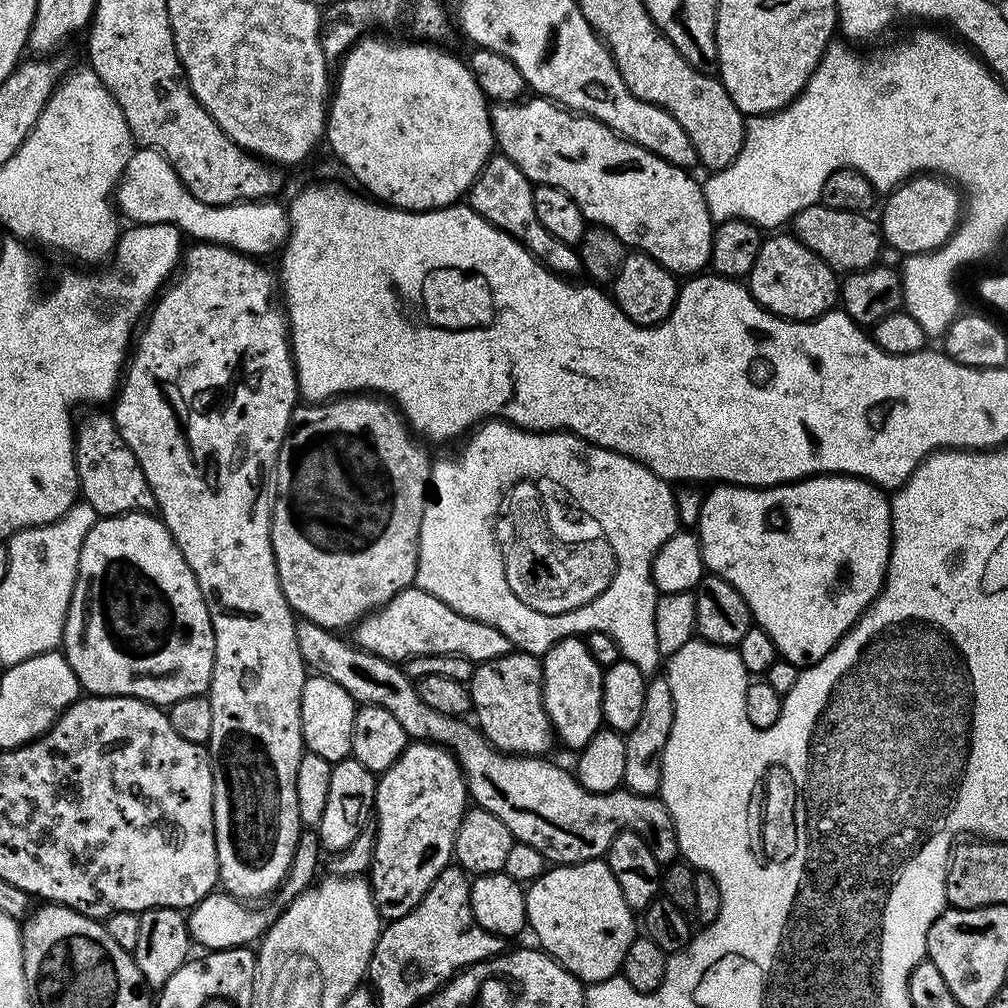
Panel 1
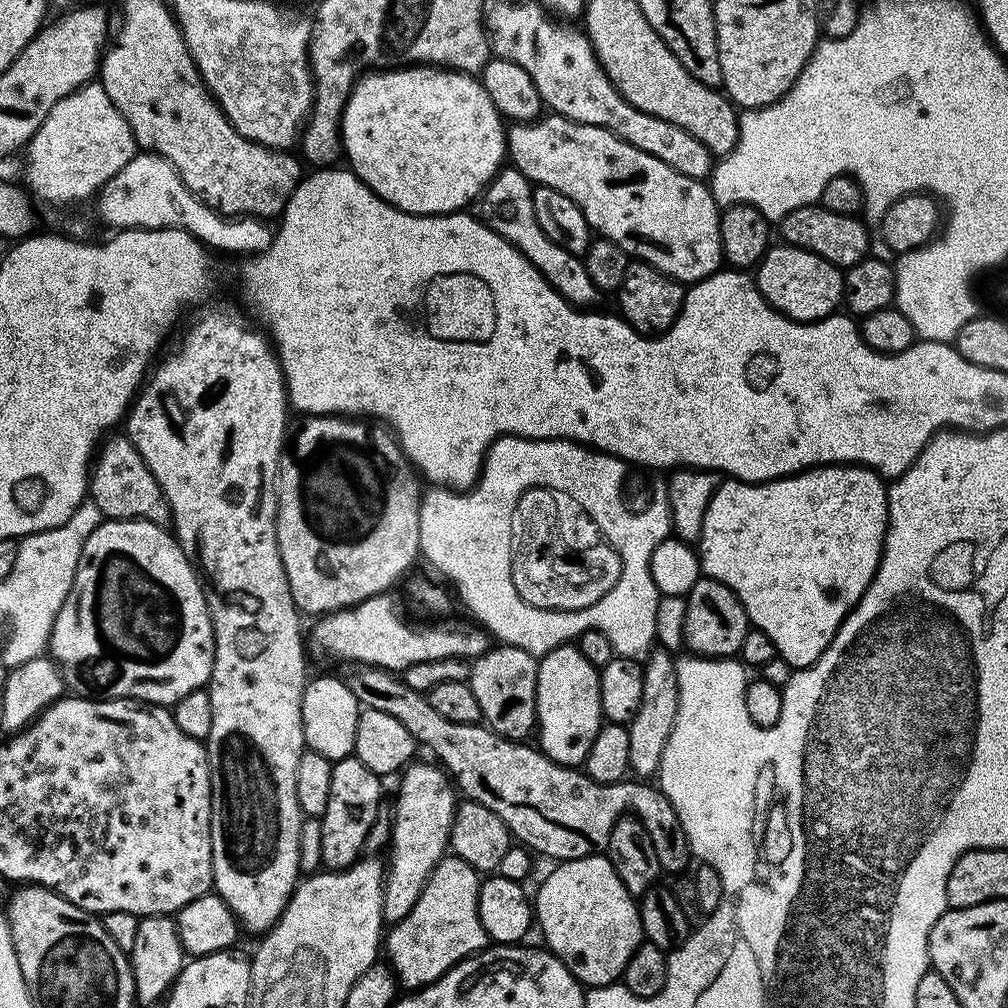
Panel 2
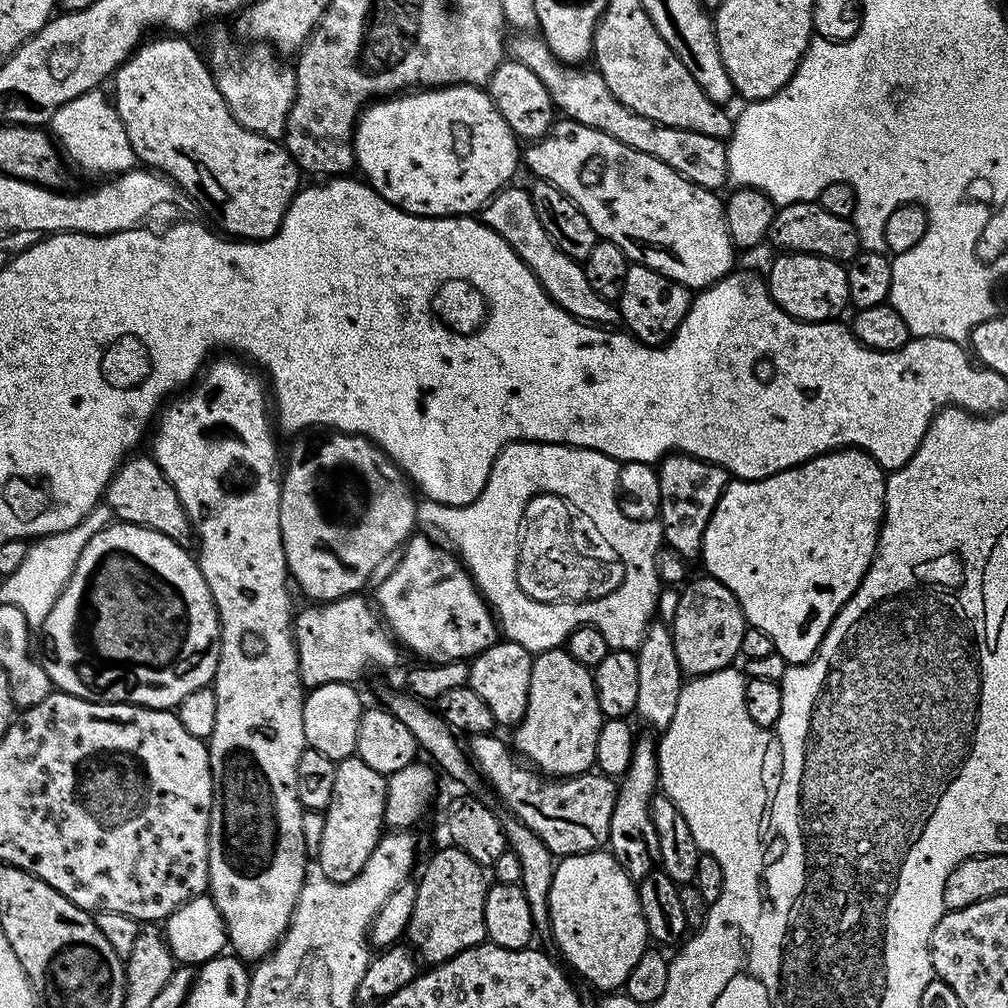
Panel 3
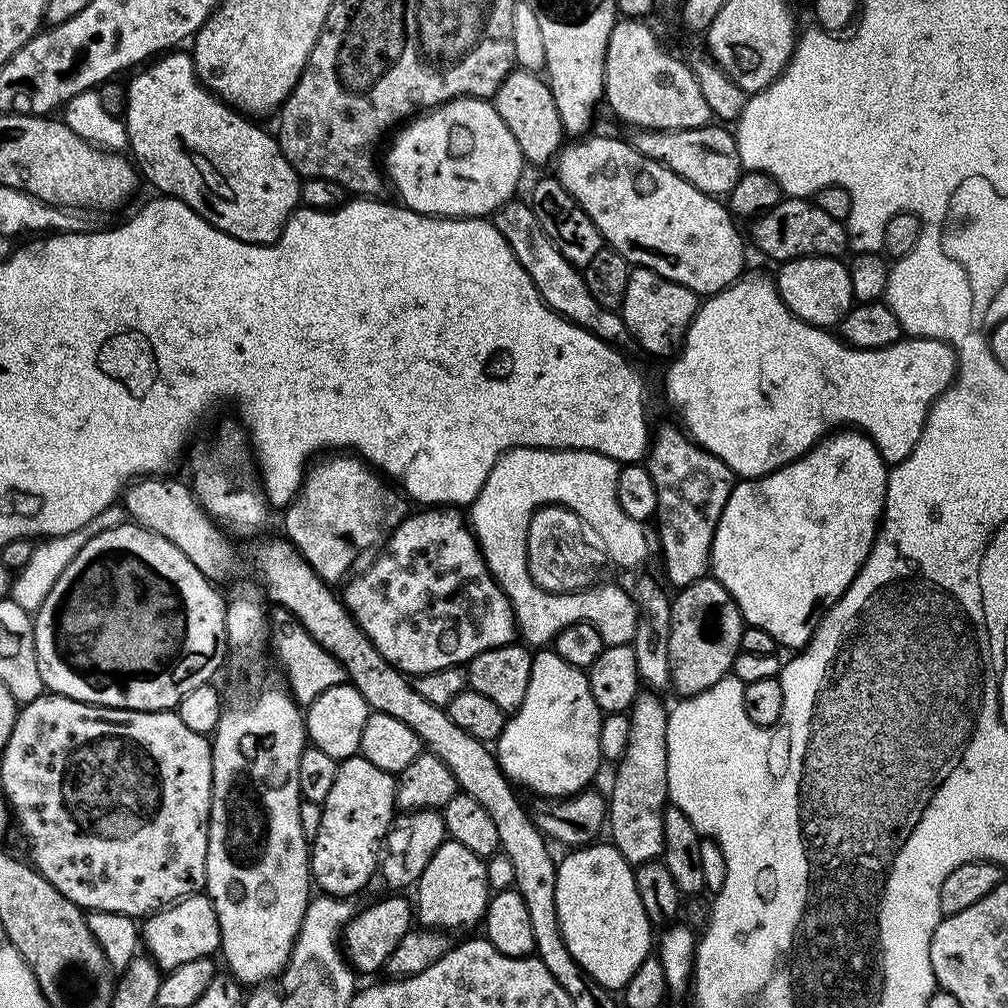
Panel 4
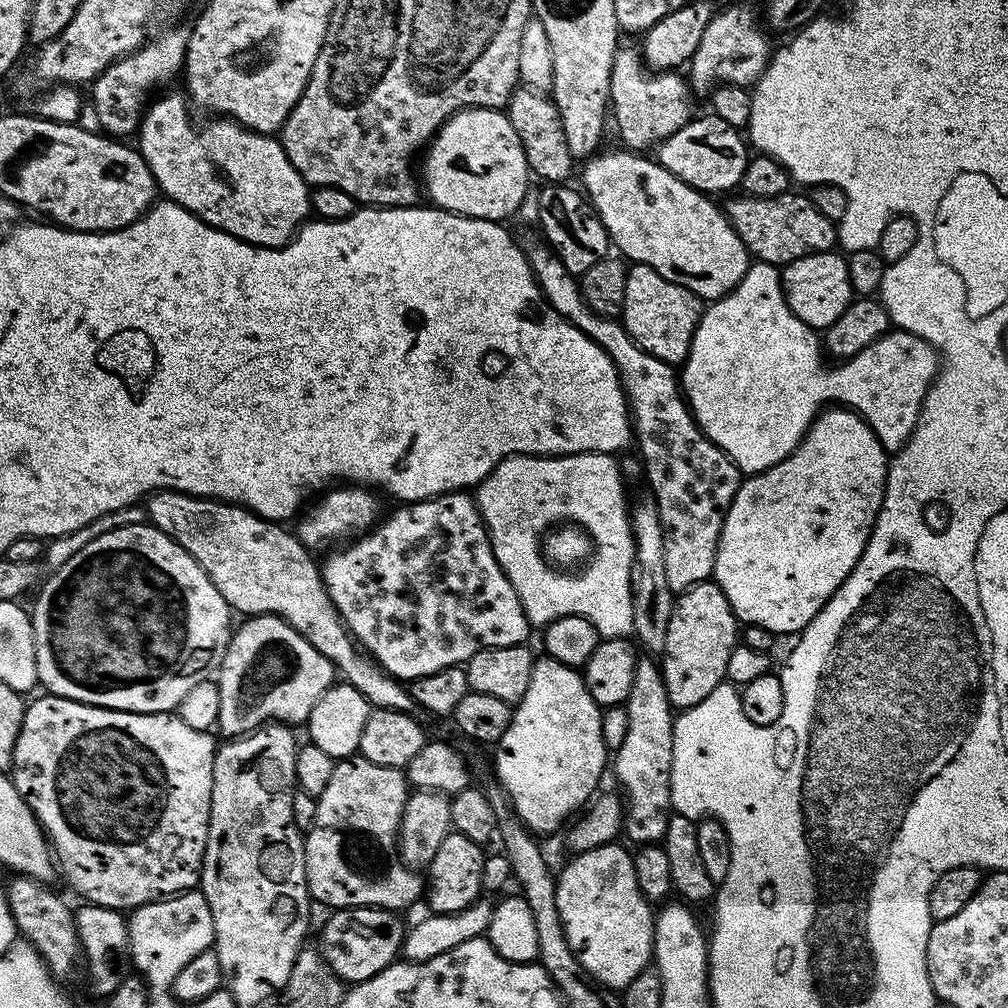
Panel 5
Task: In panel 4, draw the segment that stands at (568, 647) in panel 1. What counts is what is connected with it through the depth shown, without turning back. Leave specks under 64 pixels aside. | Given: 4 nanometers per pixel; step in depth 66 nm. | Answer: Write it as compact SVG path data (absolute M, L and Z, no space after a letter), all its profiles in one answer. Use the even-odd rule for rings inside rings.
M540 650L533 655L530 670L530 686L526 686L526 698L522 706L511 713L502 734L494 742L496 760L504 775L513 785L529 788L540 798L567 798L585 791L602 765L600 754L600 722L602 713L594 694L590 694L590 682L585 669L570 666L566 658L558 658L554 650Z

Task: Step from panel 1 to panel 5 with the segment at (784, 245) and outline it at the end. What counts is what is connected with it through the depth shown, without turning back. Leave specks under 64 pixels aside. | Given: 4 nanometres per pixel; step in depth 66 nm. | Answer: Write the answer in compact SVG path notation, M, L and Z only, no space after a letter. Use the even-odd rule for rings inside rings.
M836 250L819 252L783 265L784 297L792 313L802 318L808 328L828 329L834 322L838 322L838 318L842 318L853 302L848 261L838 253Z

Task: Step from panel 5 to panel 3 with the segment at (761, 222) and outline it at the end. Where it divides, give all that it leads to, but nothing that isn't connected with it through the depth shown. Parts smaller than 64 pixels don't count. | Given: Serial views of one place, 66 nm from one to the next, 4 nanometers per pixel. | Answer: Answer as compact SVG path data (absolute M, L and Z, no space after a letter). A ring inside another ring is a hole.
M803 200L777 207L767 239L773 240L780 247L781 253L805 252L847 262L853 260L862 248L860 236L856 231L858 231L857 225L852 220L838 218L838 214L830 214L830 210L826 210L819 202Z

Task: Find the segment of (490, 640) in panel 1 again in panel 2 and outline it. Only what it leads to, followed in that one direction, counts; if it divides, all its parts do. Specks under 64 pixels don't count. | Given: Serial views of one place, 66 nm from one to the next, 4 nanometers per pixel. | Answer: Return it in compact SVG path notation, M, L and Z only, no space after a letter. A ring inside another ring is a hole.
M392 594L371 596L358 602L353 608L343 608L319 617L310 632L310 648L336 660L348 660L349 665L372 664L388 672L403 674L414 662L434 662L434 658L461 657L469 662L488 651L490 637L483 628L459 628L456 624L436 622L415 628L404 620Z

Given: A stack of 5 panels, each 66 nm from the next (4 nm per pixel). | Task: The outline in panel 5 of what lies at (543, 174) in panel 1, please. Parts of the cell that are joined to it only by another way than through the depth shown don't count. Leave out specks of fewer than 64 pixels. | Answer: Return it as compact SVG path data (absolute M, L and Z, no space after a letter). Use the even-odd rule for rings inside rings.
M632 150L619 151L601 151L582 164L583 191L606 226L608 239L614 245L615 251L627 257L632 264L645 264L658 270L662 278L684 284L701 301L720 300L733 292L748 272L750 257L742 238L738 238L732 228L725 209L721 205L719 208L712 201L715 199L711 195L699 192L670 174L670 170L666 170L655 159L647 160L644 157L647 155L637 154Z

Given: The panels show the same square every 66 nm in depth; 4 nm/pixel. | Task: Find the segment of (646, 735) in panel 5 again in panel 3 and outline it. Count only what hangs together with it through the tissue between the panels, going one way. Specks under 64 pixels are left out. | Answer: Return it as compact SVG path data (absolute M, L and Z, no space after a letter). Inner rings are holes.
M637 739L630 766L618 780L614 810L610 814L607 851L626 870L631 880L639 882L657 867L660 859L658 830L652 821L652 797L657 795L660 783L660 757L655 739Z

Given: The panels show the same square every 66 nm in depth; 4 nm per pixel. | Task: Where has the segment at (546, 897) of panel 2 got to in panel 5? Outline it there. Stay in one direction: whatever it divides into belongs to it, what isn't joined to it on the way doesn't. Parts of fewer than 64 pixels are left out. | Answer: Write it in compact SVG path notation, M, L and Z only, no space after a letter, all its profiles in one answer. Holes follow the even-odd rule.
M613 842L603 844L589 852L581 852L573 855L572 861L565 866L564 869L559 869L558 879L556 882L556 901L558 902L558 914L562 918L562 926L566 938L570 942L570 950L576 952L578 962L582 962L582 966L586 966L586 970L594 977L599 984L604 984L607 988L613 990L623 990L630 982L634 982L634 978L638 978L638 974L643 968L649 967L650 961L653 959L652 954L652 935L654 934L654 908L649 904L648 900L642 894L642 890L638 886L638 878L634 874L634 862L632 861L633 853L627 852L624 848L619 848L619 843Z

